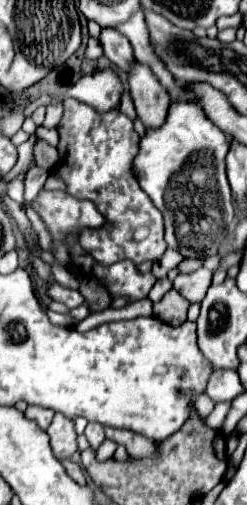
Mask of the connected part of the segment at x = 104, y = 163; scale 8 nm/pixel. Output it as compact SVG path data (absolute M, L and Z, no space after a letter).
M68 98L64 100L64 116L58 124L58 134L60 160L56 164L56 174L66 182L70 194L92 200L108 222L98 230L82 230L80 246L90 254L100 252L98 262L104 266L118 260L132 260L134 264L160 260L166 250L162 216L146 192L142 192L132 172L132 162L140 144L134 124L118 108L100 114L90 106Z

